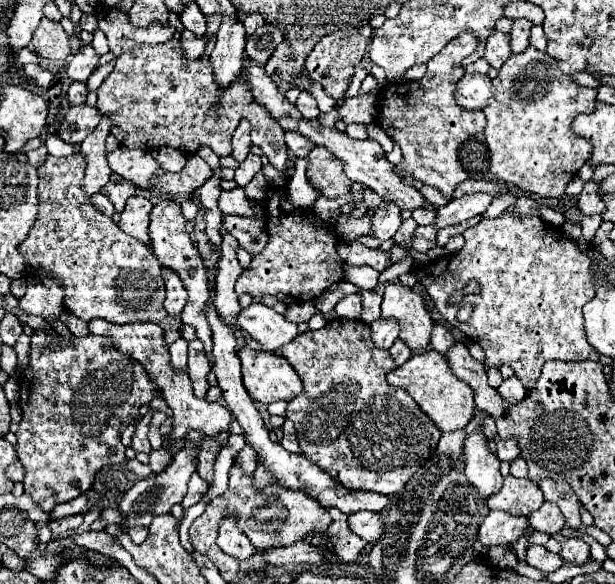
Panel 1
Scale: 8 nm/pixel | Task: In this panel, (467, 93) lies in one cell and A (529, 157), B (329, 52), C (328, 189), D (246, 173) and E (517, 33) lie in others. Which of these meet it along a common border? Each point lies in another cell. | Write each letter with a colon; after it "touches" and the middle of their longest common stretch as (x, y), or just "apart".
A: touches (492, 94)
B: apart
C: apart
D: apart
E: apart

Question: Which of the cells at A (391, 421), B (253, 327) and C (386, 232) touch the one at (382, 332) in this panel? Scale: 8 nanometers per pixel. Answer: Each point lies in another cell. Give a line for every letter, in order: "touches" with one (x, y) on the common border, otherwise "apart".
A: touches (373, 342)
B: apart
C: apart

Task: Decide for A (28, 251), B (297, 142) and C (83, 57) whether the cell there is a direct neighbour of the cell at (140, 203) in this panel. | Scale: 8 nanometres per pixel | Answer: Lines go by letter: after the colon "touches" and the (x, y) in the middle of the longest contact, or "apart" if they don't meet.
A: touches (131, 235)
B: apart
C: apart

